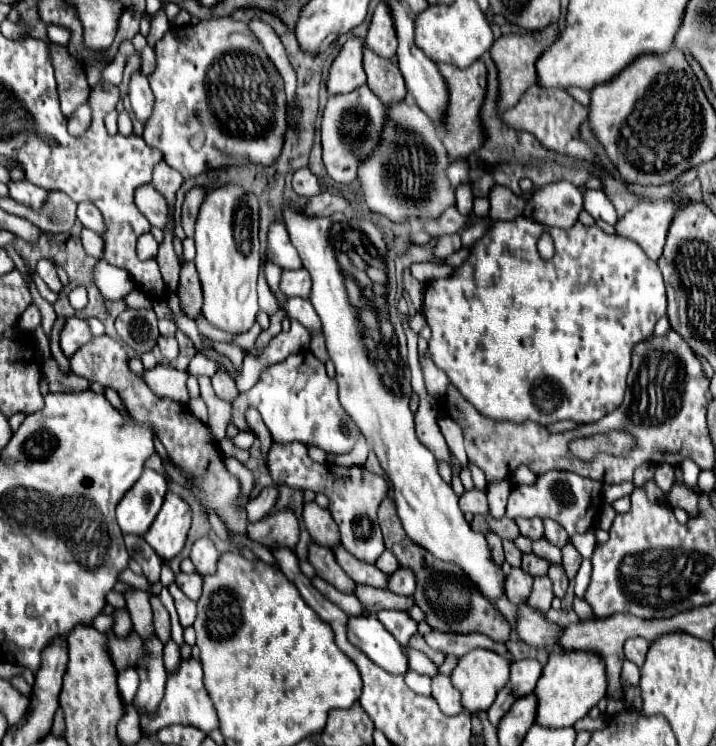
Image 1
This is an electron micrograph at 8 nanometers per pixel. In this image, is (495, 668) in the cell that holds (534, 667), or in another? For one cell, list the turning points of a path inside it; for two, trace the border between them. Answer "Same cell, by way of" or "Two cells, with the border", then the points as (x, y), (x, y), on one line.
Two cells, with the border (487, 711), (487, 709), (489, 709), (489, 707), (491, 707), (491, 705), (493, 704), (493, 701), (496, 699), (497, 693), (509, 682), (510, 665)

